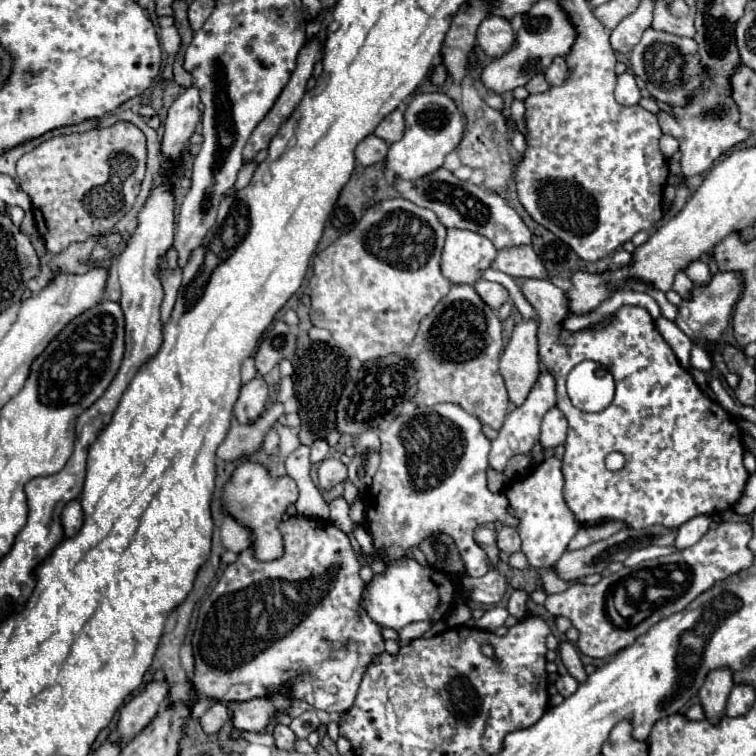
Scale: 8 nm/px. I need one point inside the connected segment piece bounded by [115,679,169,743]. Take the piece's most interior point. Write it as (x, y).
(140, 711)

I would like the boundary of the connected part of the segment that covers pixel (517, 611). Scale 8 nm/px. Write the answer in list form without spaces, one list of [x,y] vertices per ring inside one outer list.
[[[515,589],[513,591],[513,595],[511,595],[511,599],[509,599],[509,607],[507,607],[507,611],[509,611],[509,615],[513,615],[515,619],[525,619],[527,617],[527,607],[525,607],[525,603],[527,603],[527,593],[523,591],[523,589]]]

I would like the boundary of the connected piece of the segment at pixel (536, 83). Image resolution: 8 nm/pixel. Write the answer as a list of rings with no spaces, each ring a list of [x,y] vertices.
[[[539,73],[539,75],[535,75],[535,77],[533,77],[525,87],[527,87],[529,93],[543,93],[543,91],[549,89],[549,83],[547,83],[545,77]]]

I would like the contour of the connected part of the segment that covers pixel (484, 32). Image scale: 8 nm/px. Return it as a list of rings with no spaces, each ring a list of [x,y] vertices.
[[[491,15],[477,29],[477,43],[489,57],[501,57],[511,49],[515,33],[505,17]]]

